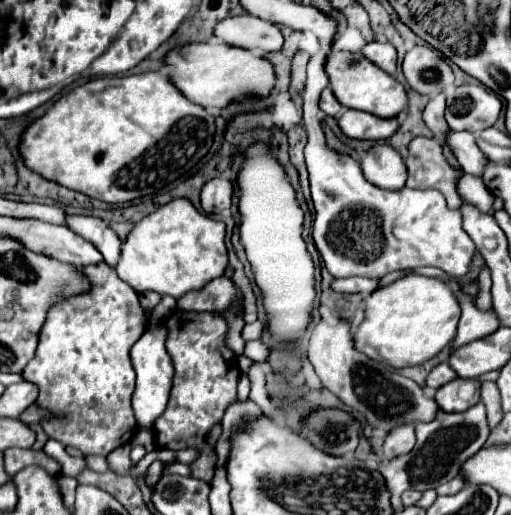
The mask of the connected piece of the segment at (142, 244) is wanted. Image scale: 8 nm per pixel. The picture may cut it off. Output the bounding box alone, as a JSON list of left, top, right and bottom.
[117,199,227,299]

